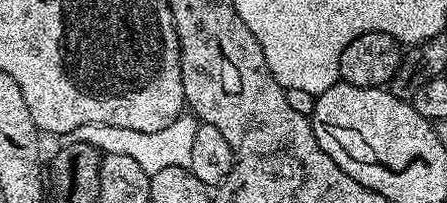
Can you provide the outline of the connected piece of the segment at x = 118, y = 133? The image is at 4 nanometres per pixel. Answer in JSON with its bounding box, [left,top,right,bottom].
[66,113,200,174]

